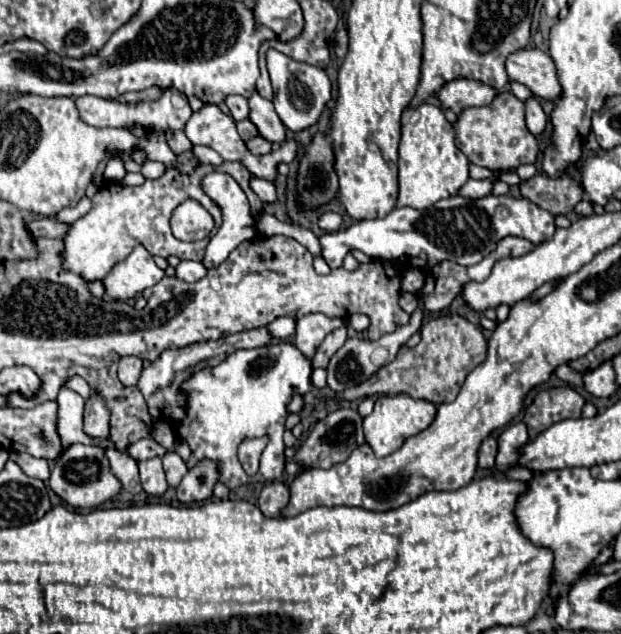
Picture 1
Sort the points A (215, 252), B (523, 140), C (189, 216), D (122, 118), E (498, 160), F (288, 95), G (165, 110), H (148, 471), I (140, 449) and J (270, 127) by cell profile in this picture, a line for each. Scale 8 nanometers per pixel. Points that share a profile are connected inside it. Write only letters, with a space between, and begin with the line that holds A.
A
B E
C
D G
F
H
I
J

